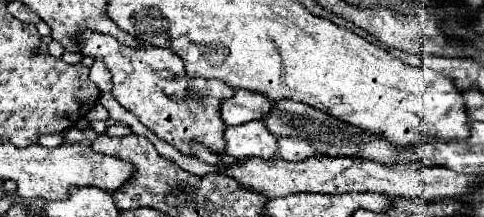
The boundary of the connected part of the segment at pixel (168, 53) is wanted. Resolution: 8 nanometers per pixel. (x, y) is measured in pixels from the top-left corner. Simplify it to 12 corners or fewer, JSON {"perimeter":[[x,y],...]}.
{"perimeter":[[82,31],[82,55],[112,73],[112,95],[160,139],[224,153],[220,101],[172,49],[124,47]]}

